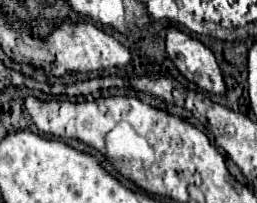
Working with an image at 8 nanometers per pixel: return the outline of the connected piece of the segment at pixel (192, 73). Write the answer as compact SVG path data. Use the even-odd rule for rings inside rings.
M168 27L166 29L166 51L170 59L174 61L174 65L186 75L188 81L196 83L198 87L214 95L226 93L226 85L224 85L220 67L216 63L216 57L202 41L190 37L188 33L176 27ZM178 55L182 55L184 59L180 61Z

